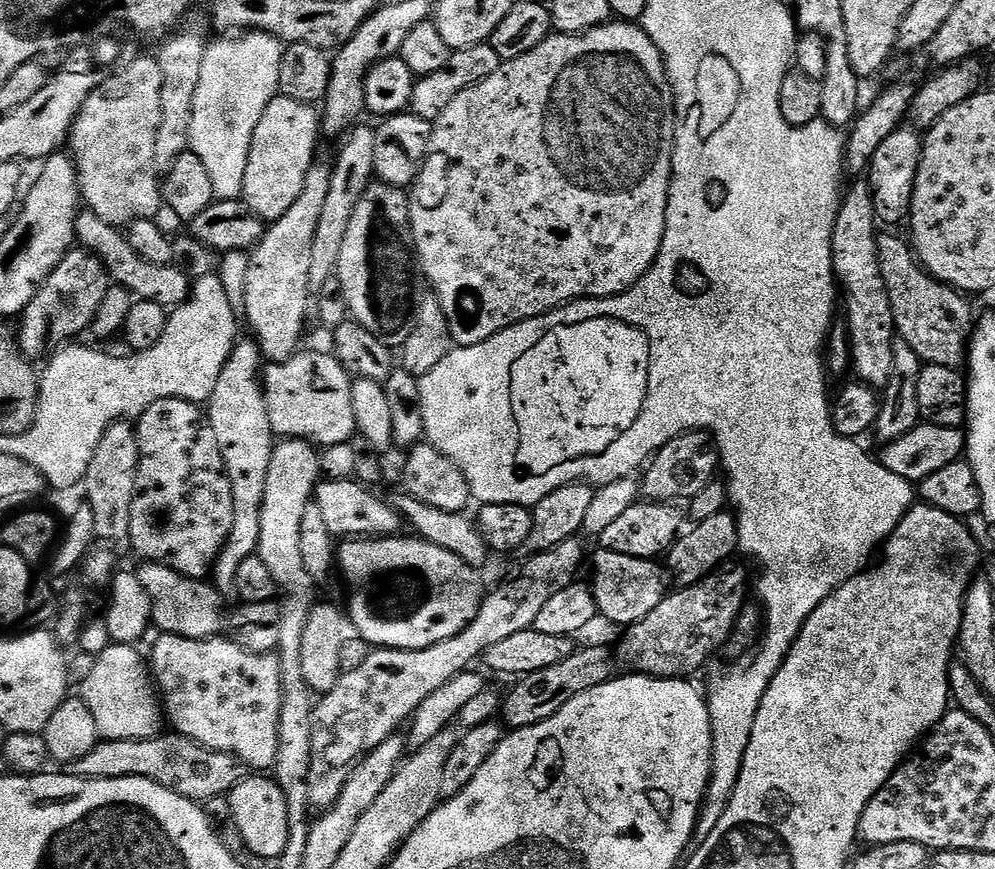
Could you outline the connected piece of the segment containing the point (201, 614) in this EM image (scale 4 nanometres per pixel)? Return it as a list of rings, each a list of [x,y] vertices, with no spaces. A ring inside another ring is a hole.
[[[144,562],[139,566],[141,568],[138,569],[138,577],[142,590],[149,596],[152,604],[151,623],[156,628],[160,627],[161,633],[195,640],[210,640],[219,637],[223,628],[225,631],[226,612],[220,609],[221,597],[209,583],[191,580],[188,576],[178,574],[173,568],[167,568],[165,564]]]

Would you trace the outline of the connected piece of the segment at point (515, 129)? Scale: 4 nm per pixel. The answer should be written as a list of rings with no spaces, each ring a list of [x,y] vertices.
[[[619,18],[585,32],[556,32],[547,36],[534,46],[534,50],[503,61],[490,78],[462,90],[432,124],[424,165],[410,188],[412,240],[416,243],[416,259],[423,279],[417,283],[416,322],[401,351],[401,365],[420,379],[434,370],[454,345],[465,348],[486,342],[486,338],[494,338],[494,334],[518,322],[541,316],[573,300],[621,296],[631,290],[652,269],[662,246],[677,127],[678,101],[672,91],[664,56],[643,26]]]

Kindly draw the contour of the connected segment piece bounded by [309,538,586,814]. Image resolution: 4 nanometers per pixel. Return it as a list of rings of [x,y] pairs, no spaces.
[[[573,538],[562,542],[558,546],[554,546],[545,552],[537,552],[527,557],[528,561],[517,570],[516,576],[512,576],[509,580],[504,580],[492,593],[485,595],[480,601],[480,609],[474,618],[474,622],[470,622],[470,626],[466,626],[466,630],[462,630],[454,638],[450,638],[446,642],[438,642],[429,648],[422,650],[402,650],[401,648],[376,648],[366,658],[366,662],[362,662],[362,666],[358,666],[358,670],[350,670],[341,675],[340,681],[334,686],[334,690],[323,693],[315,701],[312,710],[312,757],[310,758],[309,772],[309,806],[313,813],[319,814],[326,811],[330,806],[334,806],[334,802],[338,798],[338,794],[342,794],[342,786],[346,786],[346,782],[350,778],[350,774],[356,768],[364,757],[368,756],[380,743],[386,742],[391,736],[397,735],[401,731],[400,727],[407,725],[415,716],[418,706],[422,706],[422,702],[426,702],[426,698],[430,698],[430,694],[434,694],[434,690],[439,690],[442,686],[446,686],[446,682],[450,682],[450,678],[454,678],[460,672],[467,672],[473,667],[475,660],[479,661],[483,657],[486,650],[490,650],[490,646],[494,646],[497,642],[503,642],[506,638],[510,638],[513,634],[518,634],[522,630],[533,627],[535,625],[538,614],[542,610],[542,606],[546,606],[546,602],[550,602],[550,598],[554,598],[554,594],[558,594],[558,590],[566,590],[566,586],[570,586],[577,579],[576,571],[580,568],[580,563],[585,563],[586,552],[584,556],[583,539]]]

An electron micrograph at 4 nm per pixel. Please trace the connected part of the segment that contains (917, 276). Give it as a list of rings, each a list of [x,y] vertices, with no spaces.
[[[884,236],[878,239],[878,262],[882,266],[882,278],[886,282],[886,290],[890,294],[890,304],[894,310],[894,322],[901,341],[908,343],[908,348],[916,356],[921,356],[924,364],[950,366],[957,370],[965,367],[968,349],[974,331],[974,315],[968,305],[969,297],[957,289],[935,280],[920,263],[911,243],[900,236]]]

